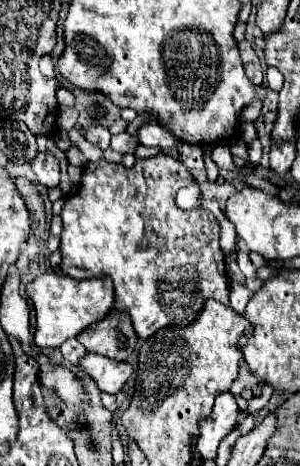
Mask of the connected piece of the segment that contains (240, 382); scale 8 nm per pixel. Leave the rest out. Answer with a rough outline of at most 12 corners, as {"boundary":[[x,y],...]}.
{"boundary":[[246,362],[240,364],[230,392],[236,396],[260,384]]}

